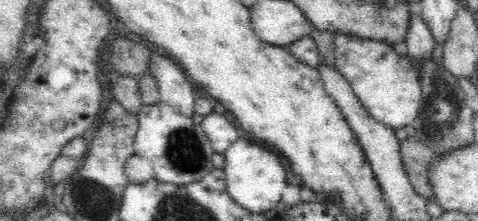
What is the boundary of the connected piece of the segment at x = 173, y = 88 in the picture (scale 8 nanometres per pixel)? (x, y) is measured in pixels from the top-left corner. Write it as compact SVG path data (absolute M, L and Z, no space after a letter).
M153 53L149 73L157 81L161 101L174 111L192 118L195 112L194 91L177 62Z

